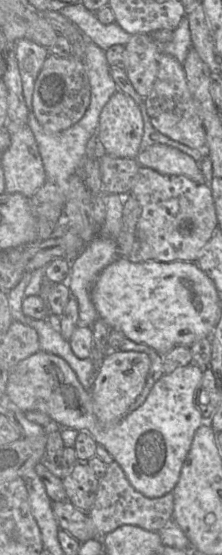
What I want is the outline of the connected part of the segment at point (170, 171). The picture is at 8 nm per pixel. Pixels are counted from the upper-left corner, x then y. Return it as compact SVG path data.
M153 145L138 153L136 162L140 167L152 169L162 175L185 176L197 184L205 179L199 165L188 155L167 145Z

